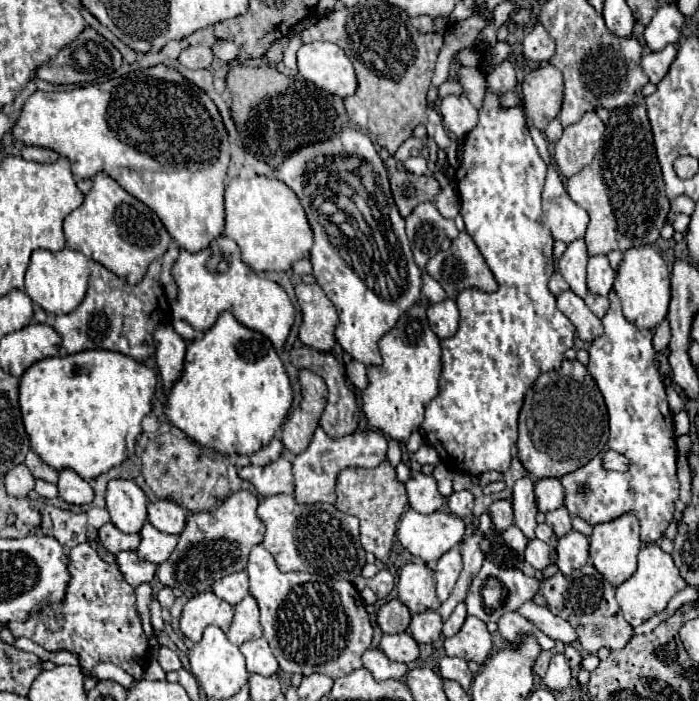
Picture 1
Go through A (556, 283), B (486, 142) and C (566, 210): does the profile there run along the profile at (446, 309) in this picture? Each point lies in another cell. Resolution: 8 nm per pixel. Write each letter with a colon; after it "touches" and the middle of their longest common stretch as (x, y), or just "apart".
A: apart
B: touches (458, 322)
C: apart

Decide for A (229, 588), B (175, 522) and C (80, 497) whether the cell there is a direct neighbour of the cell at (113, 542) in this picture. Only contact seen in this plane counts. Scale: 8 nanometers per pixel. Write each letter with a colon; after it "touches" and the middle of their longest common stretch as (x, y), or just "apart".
A: apart
B: apart
C: apart

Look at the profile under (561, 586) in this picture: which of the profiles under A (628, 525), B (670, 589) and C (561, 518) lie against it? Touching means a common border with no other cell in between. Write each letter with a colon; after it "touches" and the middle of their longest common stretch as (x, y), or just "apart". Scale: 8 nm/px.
A: touches (601, 574)
B: touches (621, 609)
C: apart

